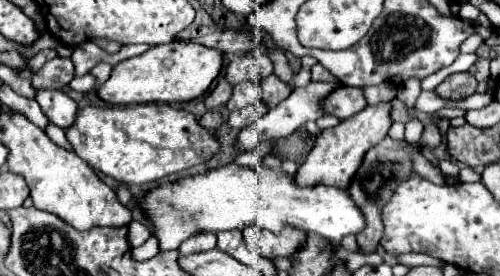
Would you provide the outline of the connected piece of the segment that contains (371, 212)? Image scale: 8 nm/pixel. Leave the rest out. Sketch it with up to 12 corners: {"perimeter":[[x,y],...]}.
{"perimeter":[[386,136],[366,152],[348,194],[366,228],[362,252],[384,236],[382,206],[412,174],[414,148]]}

